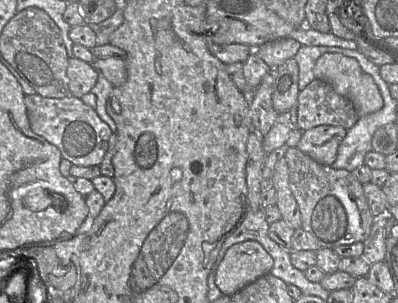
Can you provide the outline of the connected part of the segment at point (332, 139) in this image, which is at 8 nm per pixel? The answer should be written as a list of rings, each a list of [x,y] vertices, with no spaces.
[[[320,125],[303,131],[297,148],[320,164],[331,166],[347,130],[340,126]]]

